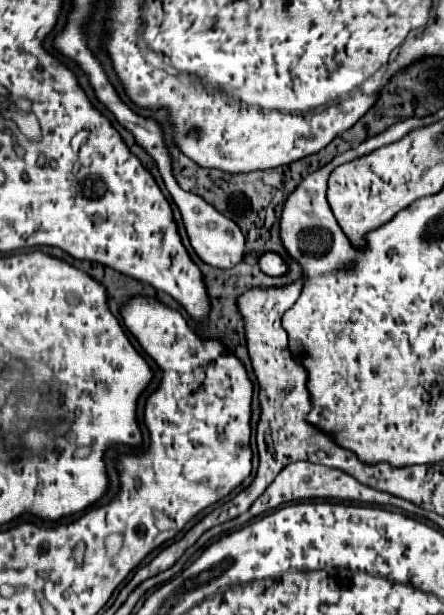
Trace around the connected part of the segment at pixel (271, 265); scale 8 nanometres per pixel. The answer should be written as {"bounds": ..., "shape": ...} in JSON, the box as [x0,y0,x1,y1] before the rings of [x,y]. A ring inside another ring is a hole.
{"bounds":[258,251,288,275],"shape":[[[266,251],[258,257],[258,267],[266,275],[284,275],[288,271],[288,265],[284,263],[284,259],[278,253],[272,253],[272,251]]]}

